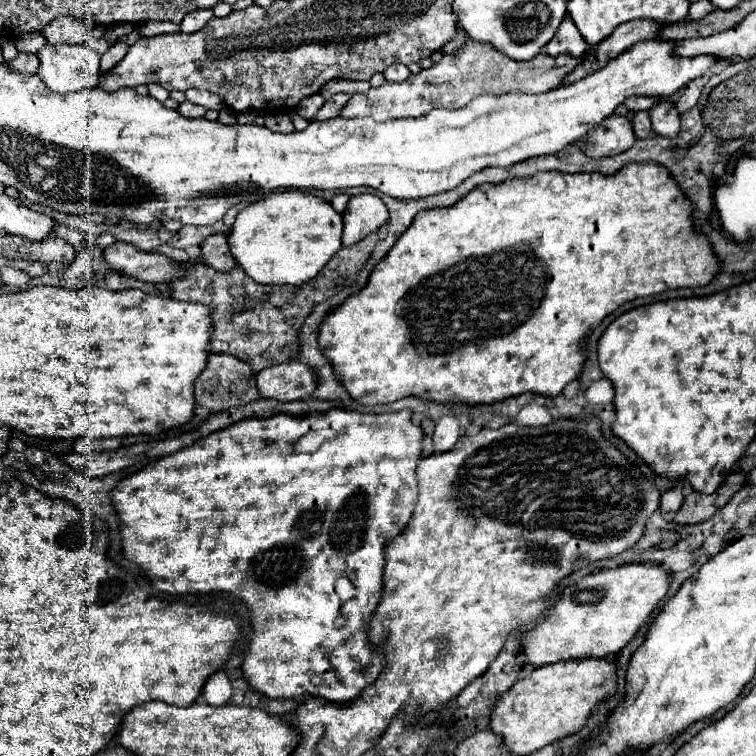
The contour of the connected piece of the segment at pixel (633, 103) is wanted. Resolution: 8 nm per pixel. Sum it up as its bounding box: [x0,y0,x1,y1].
[624,96,654,112]

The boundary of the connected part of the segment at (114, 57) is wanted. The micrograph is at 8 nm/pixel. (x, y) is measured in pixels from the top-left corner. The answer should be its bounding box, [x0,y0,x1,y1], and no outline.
[102,42,128,72]

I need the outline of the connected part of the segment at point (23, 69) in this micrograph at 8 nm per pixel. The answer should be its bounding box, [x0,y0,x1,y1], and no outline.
[6,54,38,74]

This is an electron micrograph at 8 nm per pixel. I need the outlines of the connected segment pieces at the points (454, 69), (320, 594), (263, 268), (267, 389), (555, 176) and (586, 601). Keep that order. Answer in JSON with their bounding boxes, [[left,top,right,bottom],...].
[[340,42,580,122],[110,408,422,702],[228,190,342,284],[256,360,316,402],[318,164,718,406],[520,564,670,666]]

